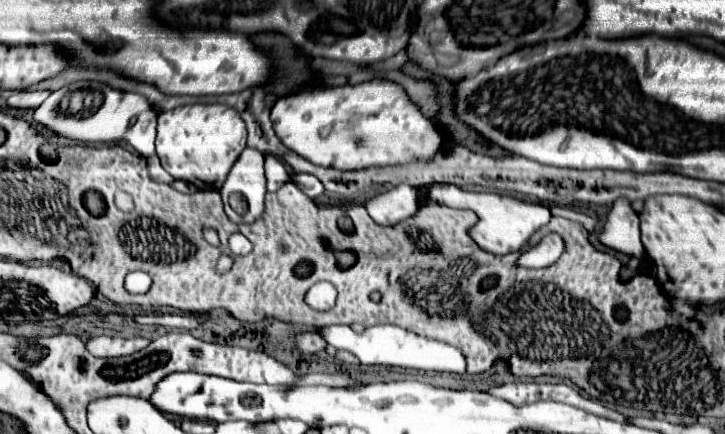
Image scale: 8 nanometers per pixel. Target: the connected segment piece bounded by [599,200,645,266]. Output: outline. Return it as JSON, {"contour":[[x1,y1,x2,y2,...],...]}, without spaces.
{"contour":[[617,200,609,210,607,222,599,232,599,242,615,252,639,258,641,266,645,262,645,250,639,240,639,216,625,200]]}

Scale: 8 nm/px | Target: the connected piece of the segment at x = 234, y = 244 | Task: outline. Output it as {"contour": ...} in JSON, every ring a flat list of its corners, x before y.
{"contour":[[236,233,229,237,229,249,232,254,244,256,251,252,253,245,240,233]]}

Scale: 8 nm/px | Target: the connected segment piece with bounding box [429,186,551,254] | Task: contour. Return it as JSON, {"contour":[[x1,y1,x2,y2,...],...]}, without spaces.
{"contour":[[431,186,429,198,437,204,445,204,445,206,451,206,451,208,473,210,479,216,479,220,471,230,471,238,483,250,492,254,517,252,519,248,525,246,525,242,541,226,545,226,551,219,549,208,543,206,543,204,523,202,523,200,517,200,517,198,511,198,511,196,501,196,501,194,463,192,463,190,457,190,457,186]]}

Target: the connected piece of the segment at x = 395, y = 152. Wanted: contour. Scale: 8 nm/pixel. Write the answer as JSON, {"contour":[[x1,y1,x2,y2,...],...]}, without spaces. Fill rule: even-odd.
{"contour":[[371,80,357,86,339,86,325,90,305,90,295,96,279,98,271,108,271,122,277,138,291,152,301,154,315,166,337,170,365,170,369,166,399,166,417,160,433,160,443,148,445,138,435,124,421,114,421,110,409,100,405,90,389,80]]}

